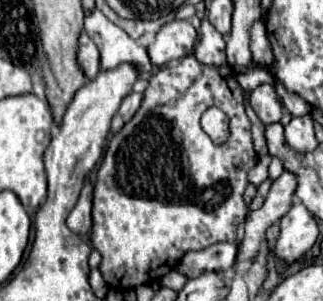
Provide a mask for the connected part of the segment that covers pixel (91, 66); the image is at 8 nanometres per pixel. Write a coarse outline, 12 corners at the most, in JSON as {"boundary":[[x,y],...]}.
{"boundary":[[87,33],[77,45],[77,63],[87,79],[99,65],[99,49]]}

